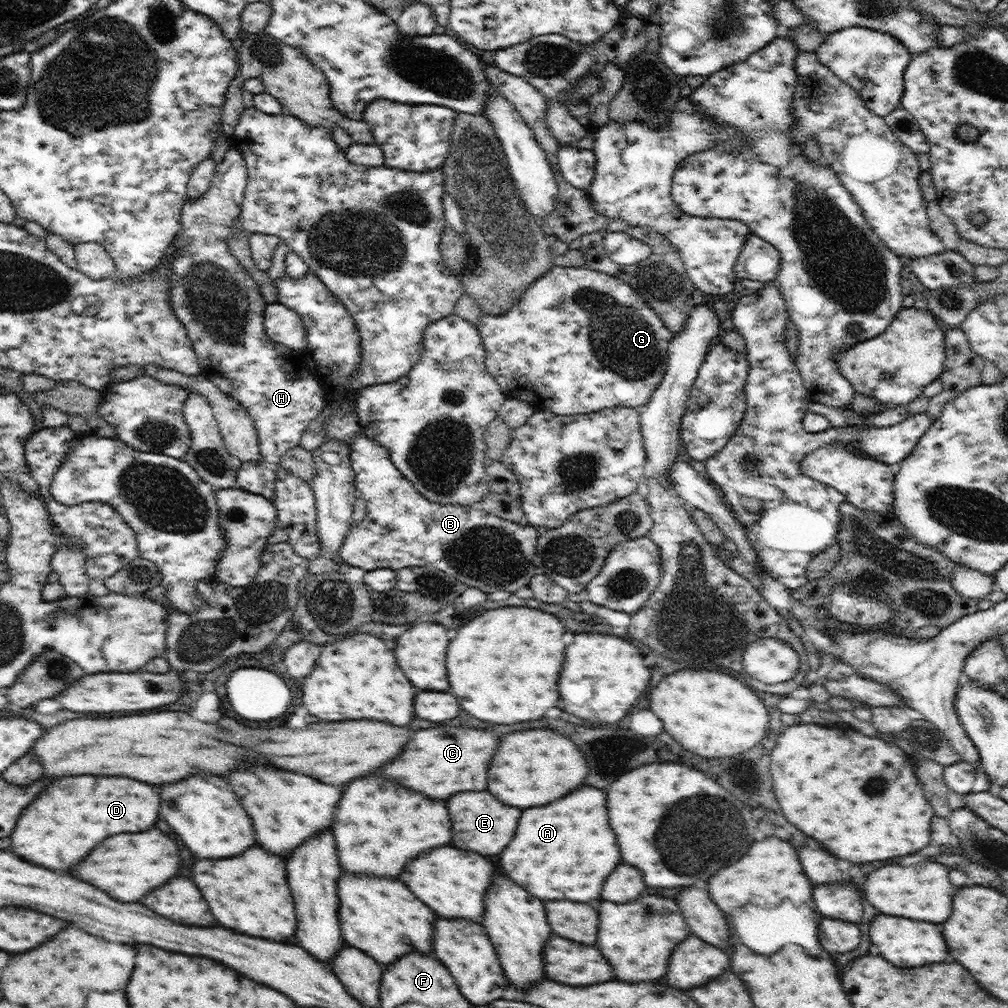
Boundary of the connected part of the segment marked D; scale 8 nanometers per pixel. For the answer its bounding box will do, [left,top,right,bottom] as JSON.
[12,776,160,872]

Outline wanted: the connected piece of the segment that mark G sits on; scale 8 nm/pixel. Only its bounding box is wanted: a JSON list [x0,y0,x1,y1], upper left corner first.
[478,266,675,416]

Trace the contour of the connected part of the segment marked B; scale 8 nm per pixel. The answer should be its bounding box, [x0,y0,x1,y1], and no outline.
[340,433,541,596]

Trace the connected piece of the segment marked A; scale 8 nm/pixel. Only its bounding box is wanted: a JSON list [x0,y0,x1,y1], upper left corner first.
[498,786,620,902]

